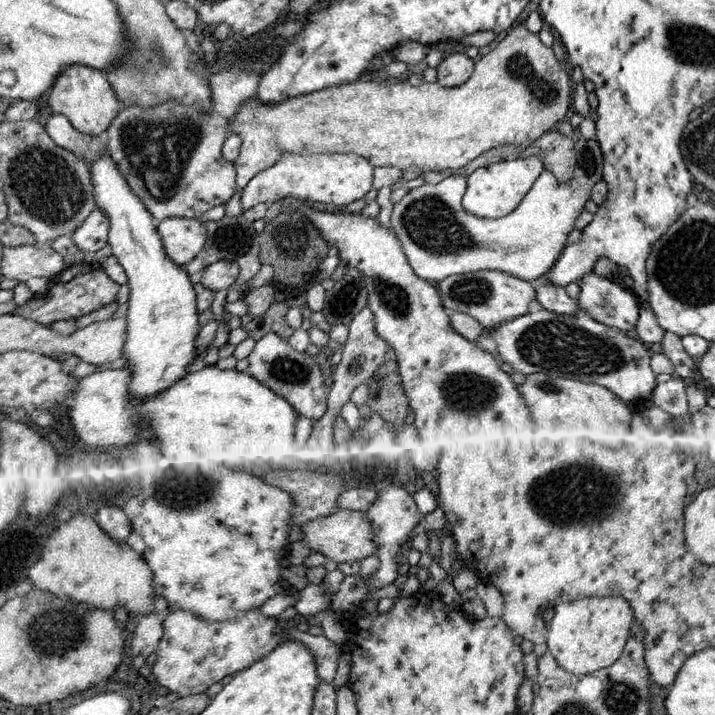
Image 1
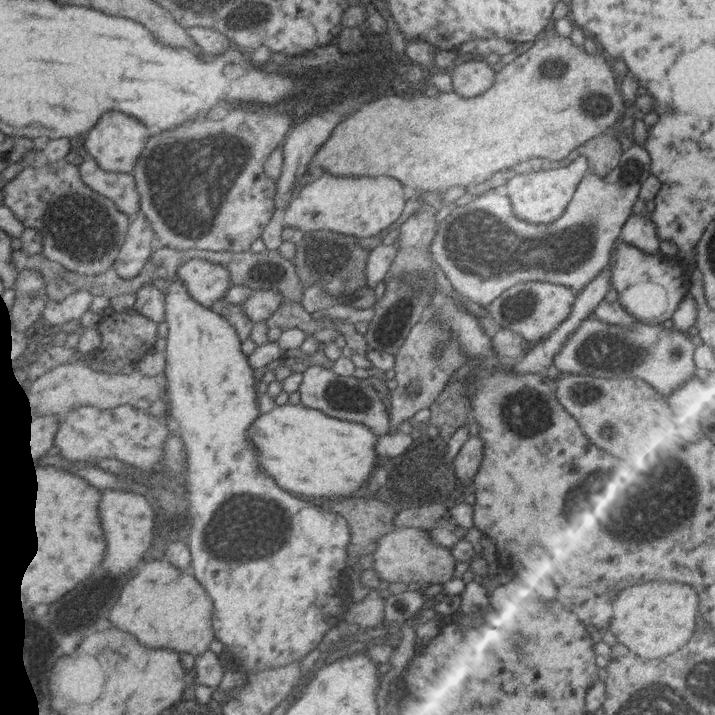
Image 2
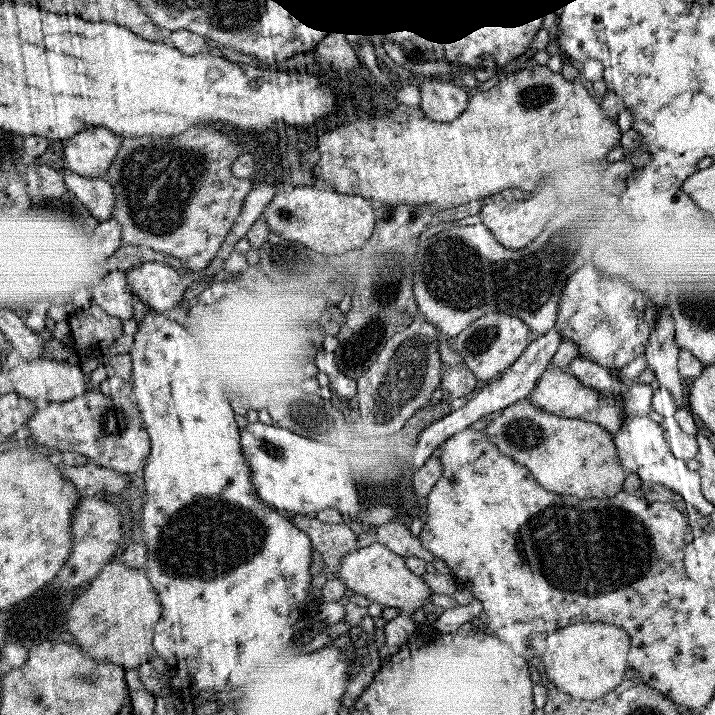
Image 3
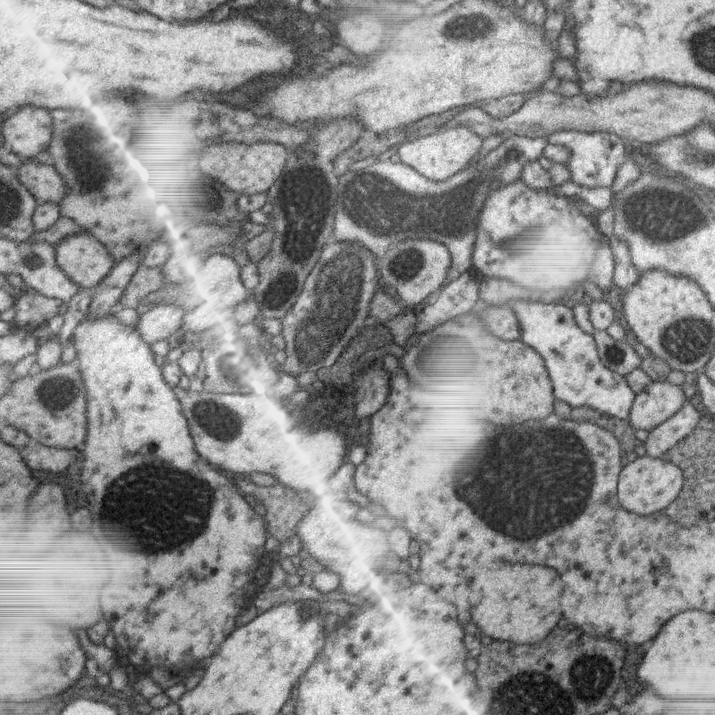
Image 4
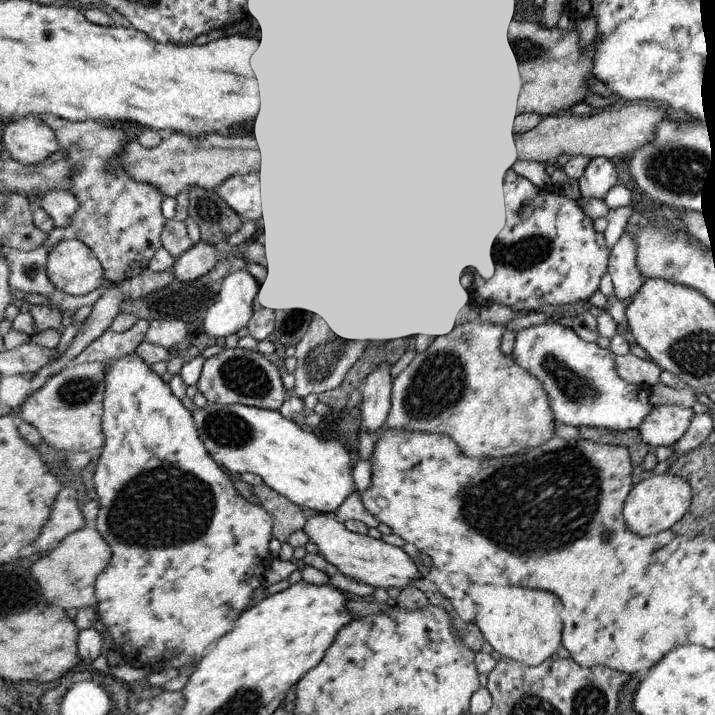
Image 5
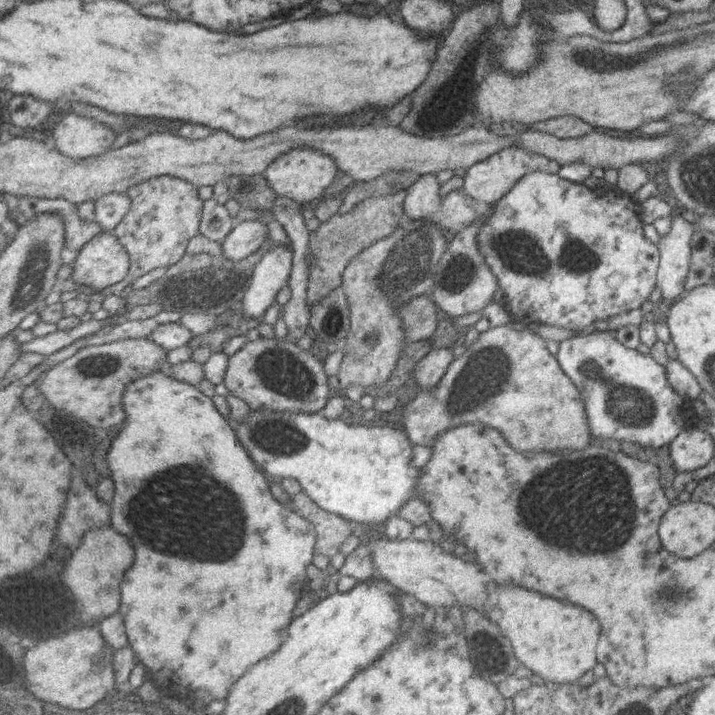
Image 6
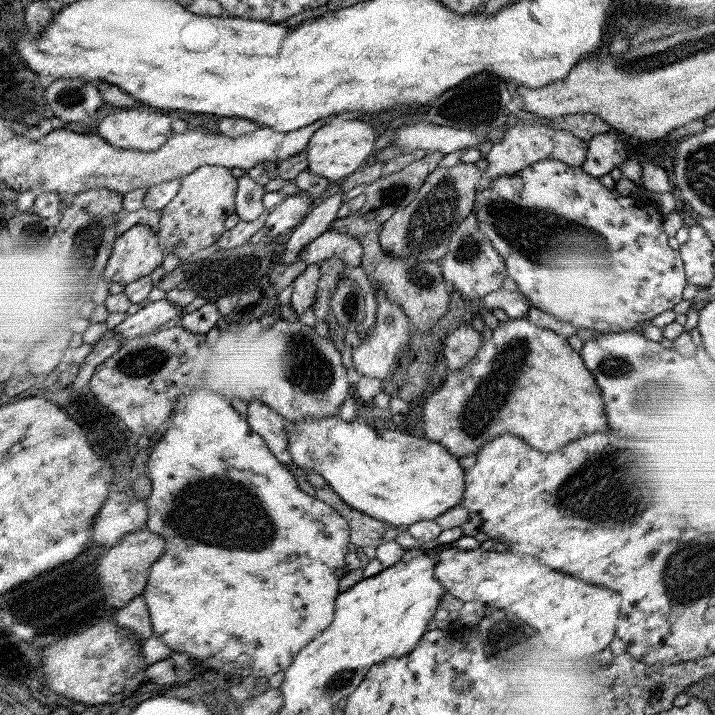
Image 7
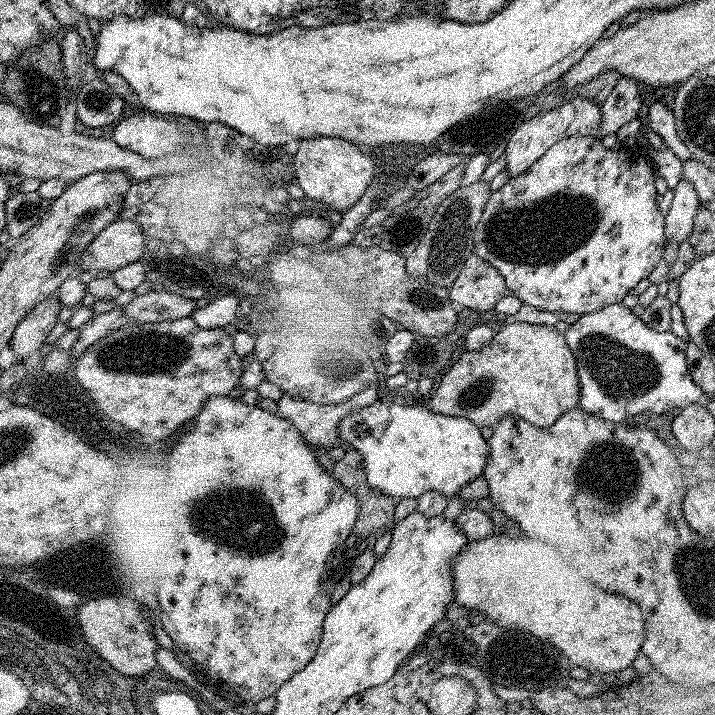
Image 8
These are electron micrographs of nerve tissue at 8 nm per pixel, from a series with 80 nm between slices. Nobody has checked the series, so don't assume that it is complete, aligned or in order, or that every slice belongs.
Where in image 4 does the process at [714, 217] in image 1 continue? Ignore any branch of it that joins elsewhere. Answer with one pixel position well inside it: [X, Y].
[668, 224]

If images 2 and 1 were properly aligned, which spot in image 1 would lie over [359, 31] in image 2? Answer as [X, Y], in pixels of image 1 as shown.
[330, 13]

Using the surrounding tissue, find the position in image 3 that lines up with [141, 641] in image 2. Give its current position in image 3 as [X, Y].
[81, 650]

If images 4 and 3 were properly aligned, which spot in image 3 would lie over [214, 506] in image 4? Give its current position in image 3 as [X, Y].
[278, 541]

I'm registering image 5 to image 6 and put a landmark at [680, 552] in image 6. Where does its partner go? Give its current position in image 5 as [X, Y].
[646, 532]

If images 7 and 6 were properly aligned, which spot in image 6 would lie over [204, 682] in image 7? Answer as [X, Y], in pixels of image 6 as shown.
[167, 703]

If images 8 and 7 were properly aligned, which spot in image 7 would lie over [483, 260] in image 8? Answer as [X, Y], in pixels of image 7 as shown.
[477, 235]

